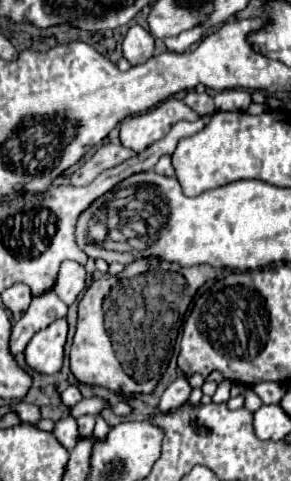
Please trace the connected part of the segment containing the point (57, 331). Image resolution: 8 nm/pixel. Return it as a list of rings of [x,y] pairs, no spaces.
[[[55,320],[39,330],[25,348],[25,362],[39,374],[57,374],[63,364],[63,350],[67,340],[67,320]]]

